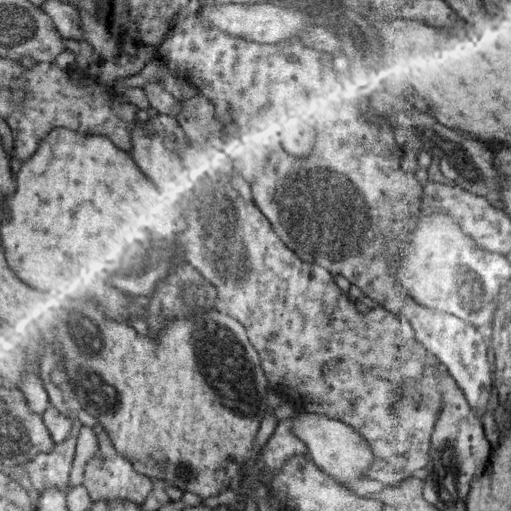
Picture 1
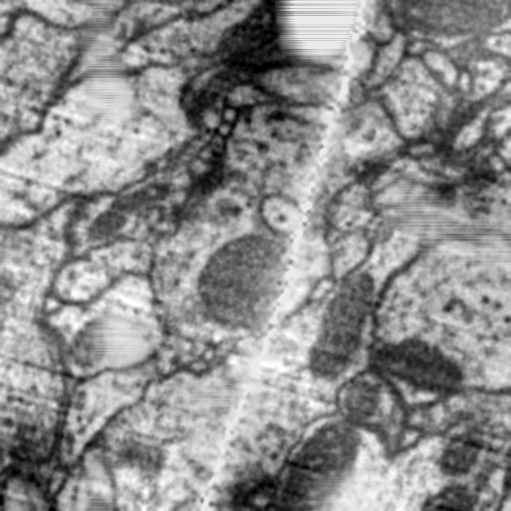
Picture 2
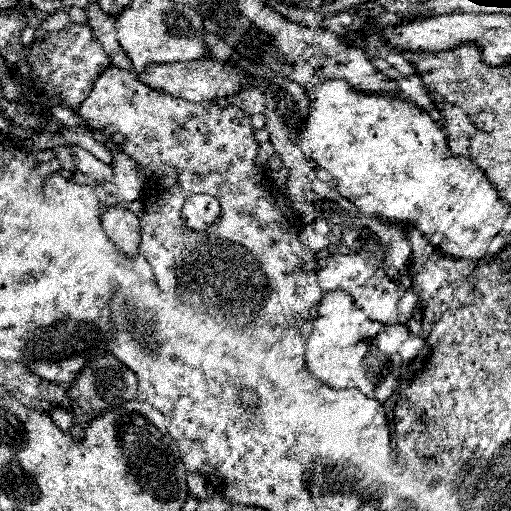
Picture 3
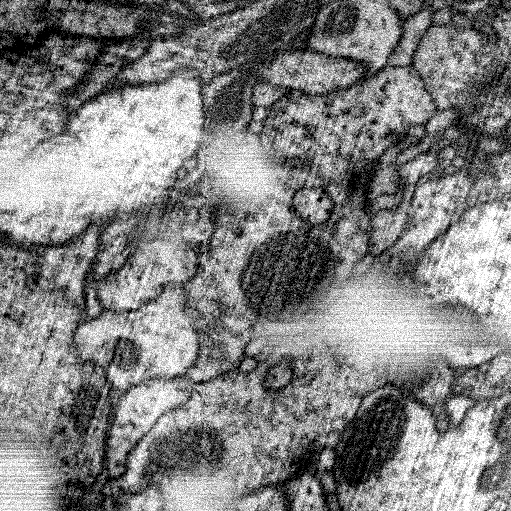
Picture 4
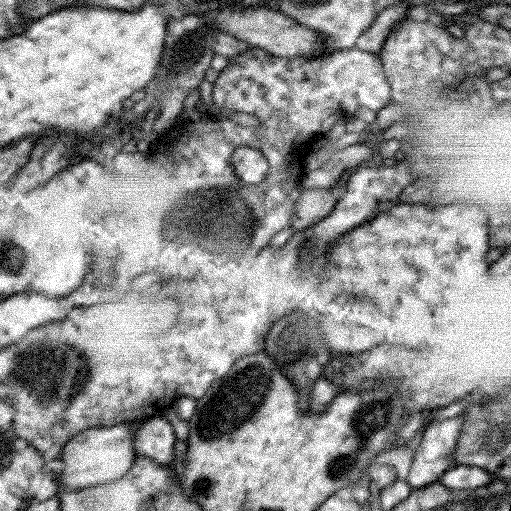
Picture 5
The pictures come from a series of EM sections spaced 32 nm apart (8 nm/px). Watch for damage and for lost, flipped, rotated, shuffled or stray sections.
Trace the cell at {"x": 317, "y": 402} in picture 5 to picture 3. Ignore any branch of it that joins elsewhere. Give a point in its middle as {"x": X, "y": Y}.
{"x": 64, "y": 419}

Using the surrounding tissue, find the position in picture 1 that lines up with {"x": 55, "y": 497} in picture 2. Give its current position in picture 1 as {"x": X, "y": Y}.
{"x": 490, "y": 448}

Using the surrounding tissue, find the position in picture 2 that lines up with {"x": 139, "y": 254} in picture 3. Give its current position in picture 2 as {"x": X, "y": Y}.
{"x": 325, "y": 280}

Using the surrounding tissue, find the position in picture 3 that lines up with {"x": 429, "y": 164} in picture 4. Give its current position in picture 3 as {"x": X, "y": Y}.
{"x": 86, "y": 166}

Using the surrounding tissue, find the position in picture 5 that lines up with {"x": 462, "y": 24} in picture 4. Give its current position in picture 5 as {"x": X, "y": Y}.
{"x": 437, "y": 23}

